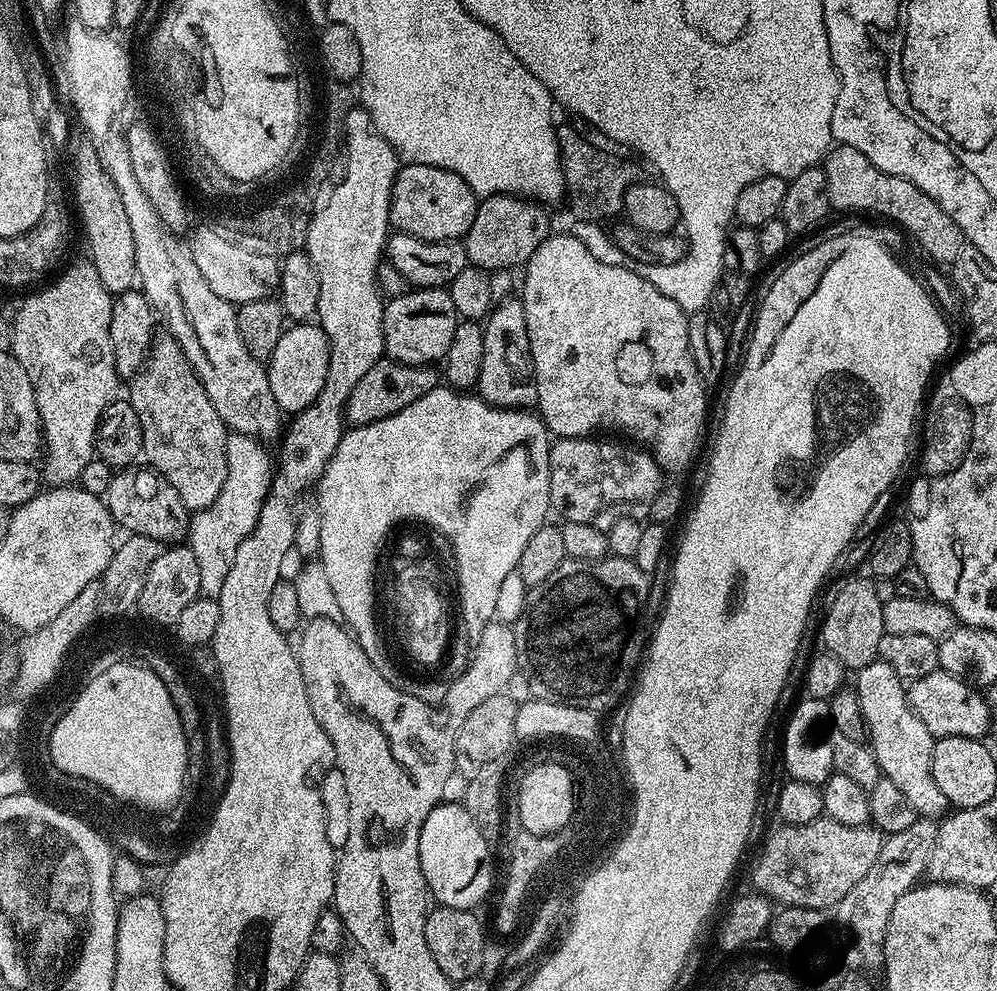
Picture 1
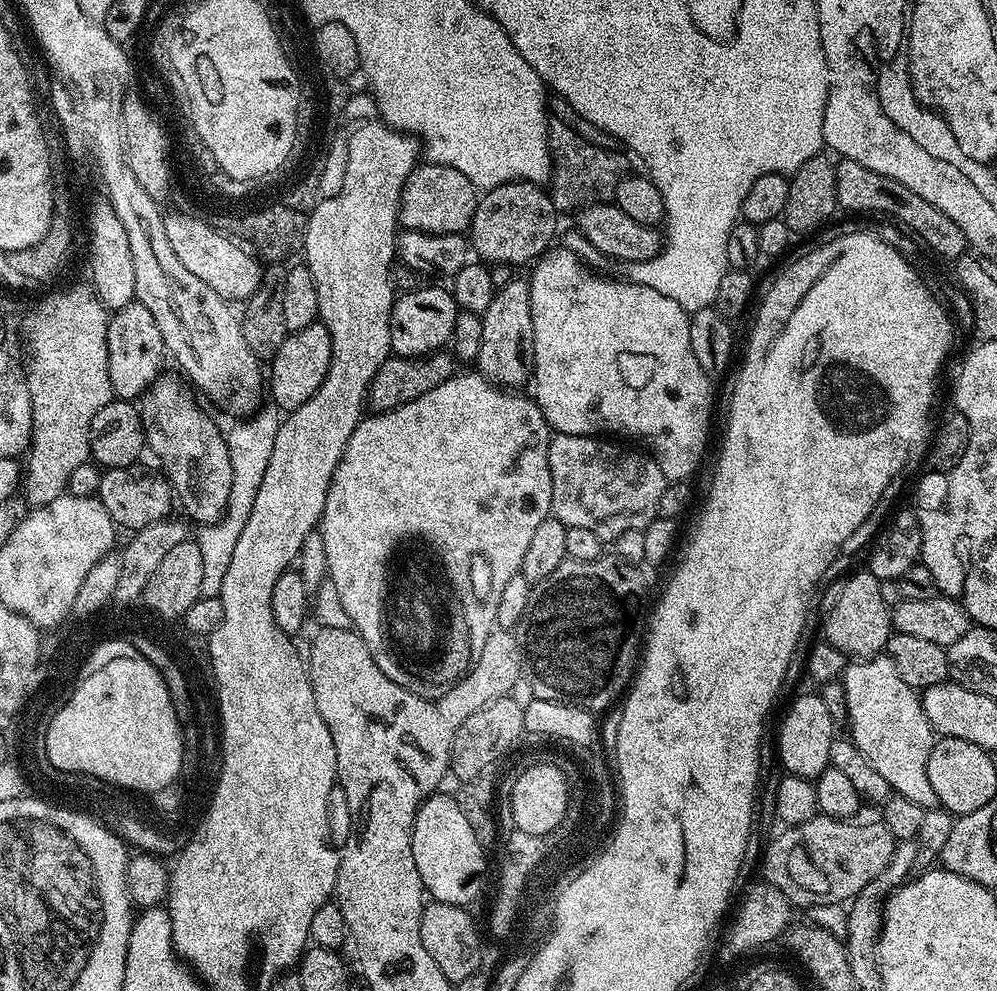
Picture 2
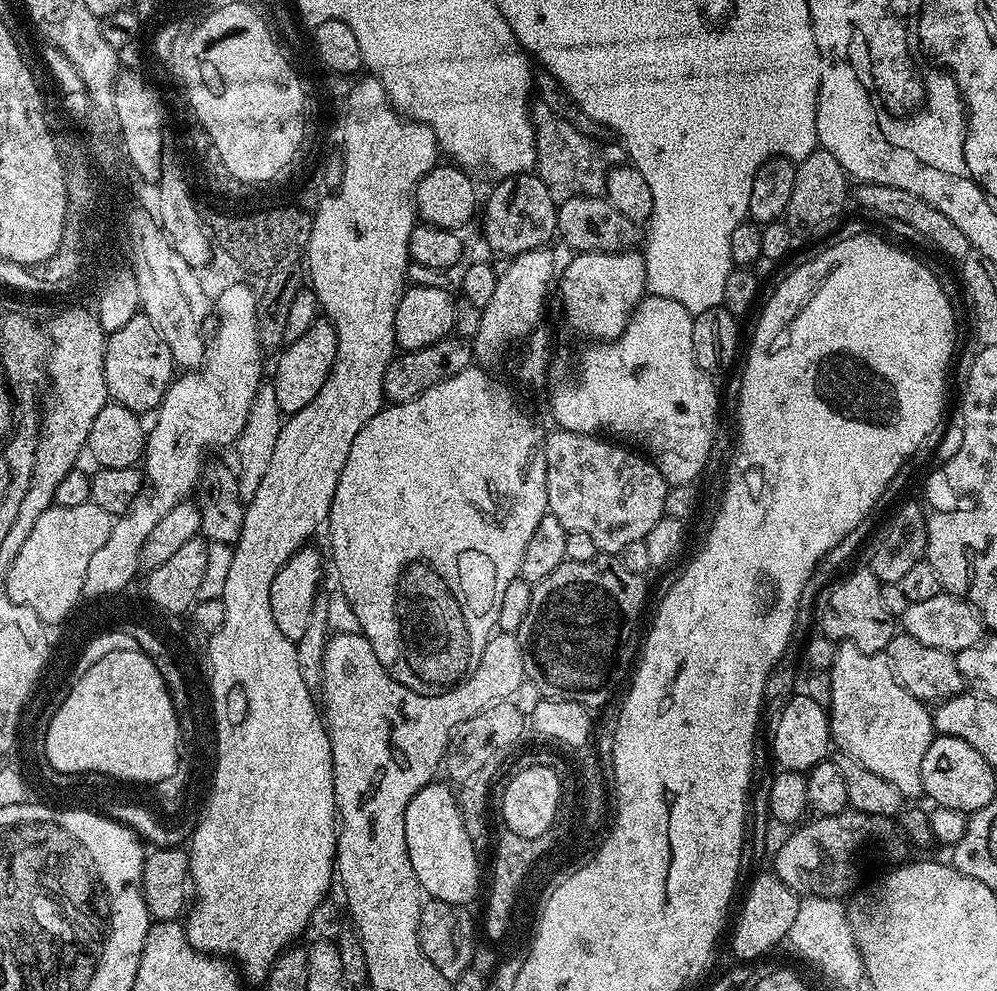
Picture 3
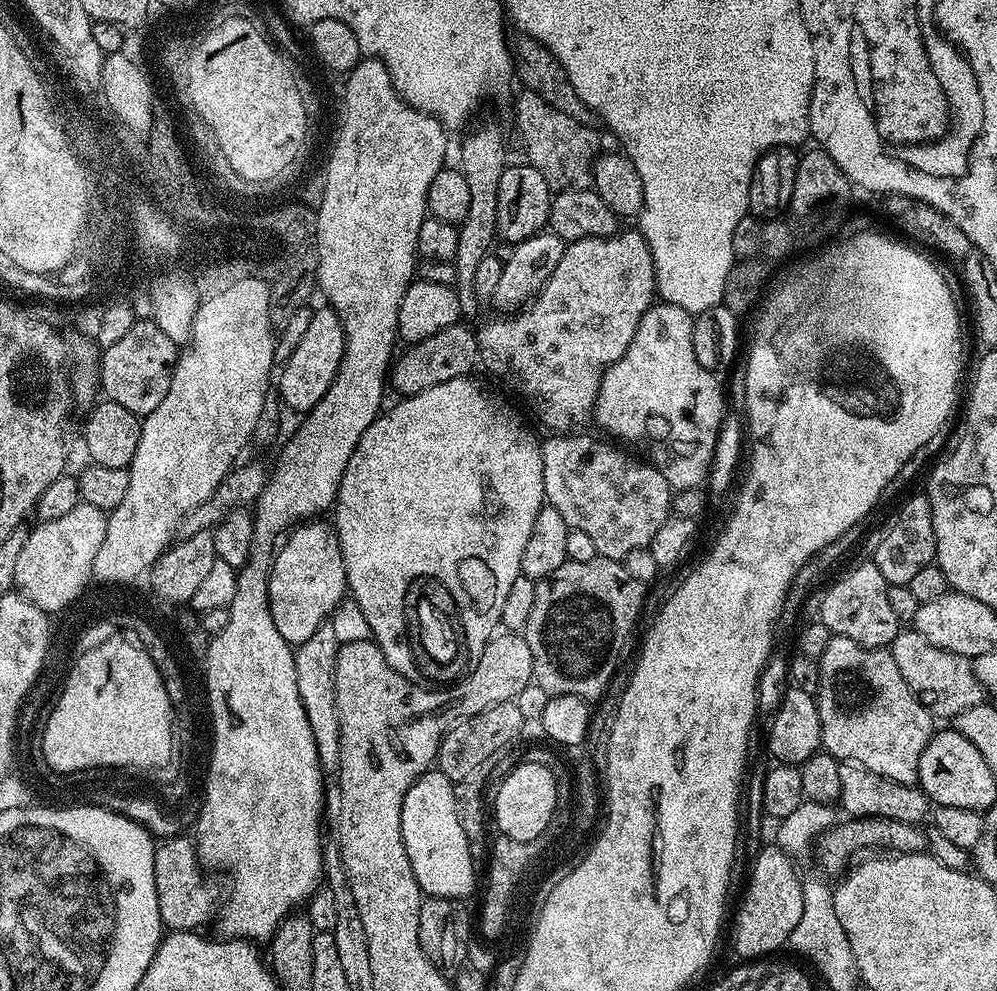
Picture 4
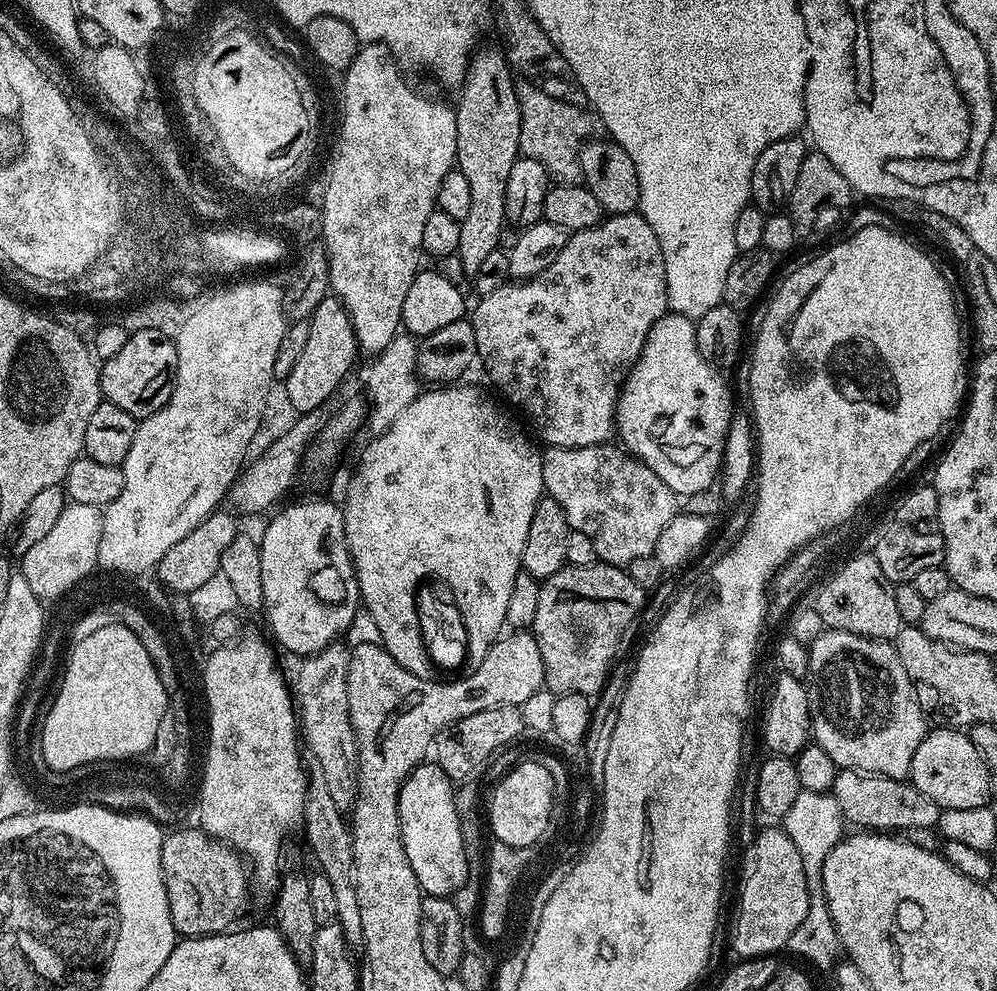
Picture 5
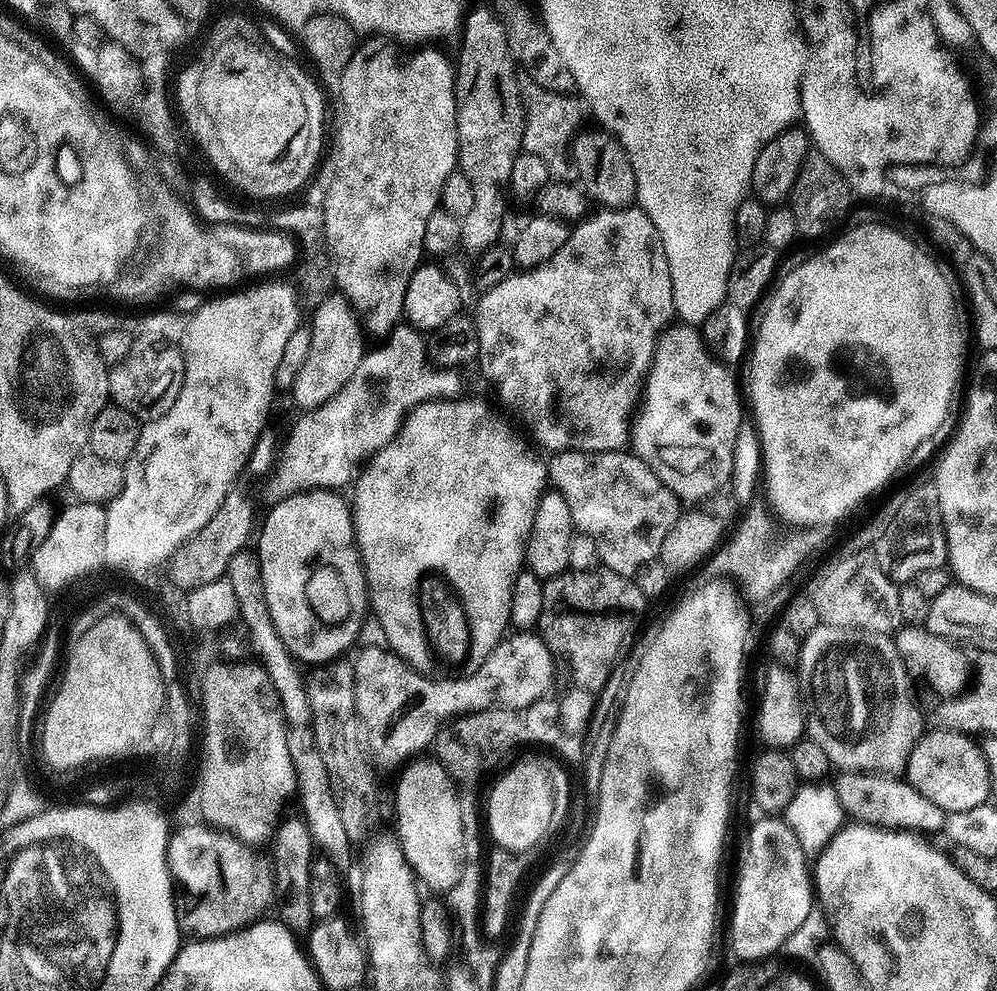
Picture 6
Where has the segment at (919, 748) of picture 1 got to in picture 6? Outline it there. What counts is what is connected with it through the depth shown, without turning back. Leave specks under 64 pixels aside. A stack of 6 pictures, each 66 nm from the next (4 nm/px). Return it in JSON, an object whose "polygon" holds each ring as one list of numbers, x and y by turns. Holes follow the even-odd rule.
{"polygon":[[820,624,810,635,803,637,800,645,798,676,804,682,812,680,812,704,810,700,810,707,806,712,807,739,818,742,818,746,822,746,822,750,826,750,826,758,830,758,833,766,845,772,882,772,885,774,900,774,907,769,910,754,926,731,926,717,918,703,918,696,914,691,914,681,909,676,906,666,902,662,902,654,898,654,896,641,891,635,882,632,871,632,870,630]]}

